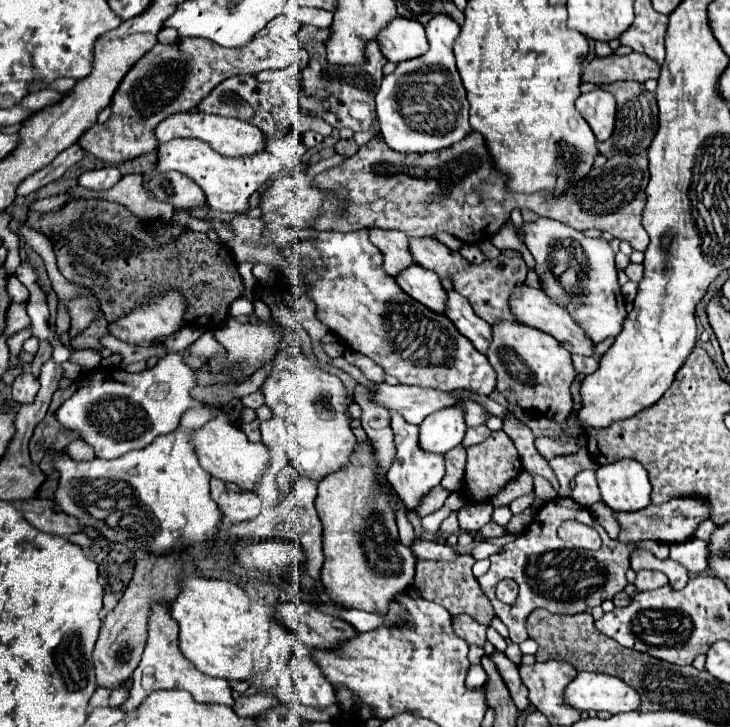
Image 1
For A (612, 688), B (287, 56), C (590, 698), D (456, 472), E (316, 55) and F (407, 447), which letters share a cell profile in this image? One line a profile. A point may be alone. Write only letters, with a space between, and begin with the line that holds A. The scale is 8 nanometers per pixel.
A C
B
D
E
F

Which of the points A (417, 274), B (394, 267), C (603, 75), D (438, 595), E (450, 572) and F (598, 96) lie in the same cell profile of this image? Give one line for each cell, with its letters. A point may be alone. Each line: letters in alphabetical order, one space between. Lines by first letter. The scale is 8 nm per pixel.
A
B
C
D E
F

